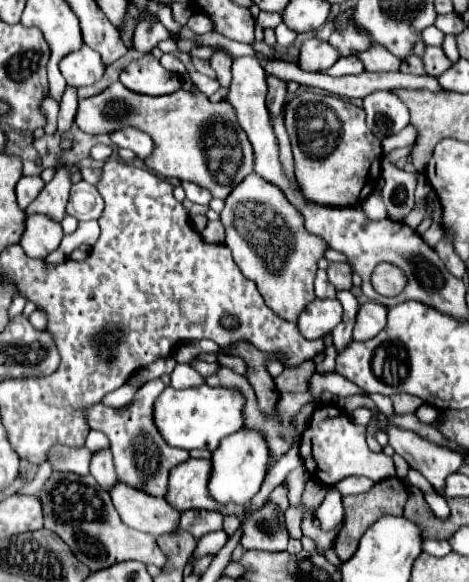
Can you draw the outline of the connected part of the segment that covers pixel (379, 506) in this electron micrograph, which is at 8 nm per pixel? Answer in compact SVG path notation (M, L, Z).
M399 478L381 480L381 482L377 482L369 492L365 492L365 494L343 496L345 520L343 520L343 526L341 526L341 530L339 530L337 538L335 538L335 544L333 544L333 550L337 552L339 560L345 562L345 560L349 560L349 558L355 554L361 536L365 534L365 530L367 530L369 526L373 526L373 522L377 522L377 520L383 518L383 516L401 516L407 500L409 500L409 490L407 490L407 486L399 484Z

